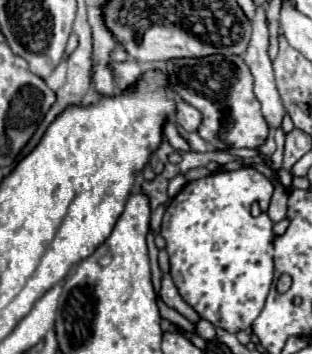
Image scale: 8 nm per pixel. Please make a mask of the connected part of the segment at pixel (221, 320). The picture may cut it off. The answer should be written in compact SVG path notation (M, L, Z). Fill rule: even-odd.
M240 168L234 172L216 172L206 178L188 182L170 202L164 212L160 234L166 240L166 252L170 256L170 276L180 290L180 296L214 326L228 332L248 330L264 308L268 290L272 286L274 272L274 234L272 220L266 210L274 194L274 184L262 172L254 168ZM258 202L260 214L254 218L250 208Z

